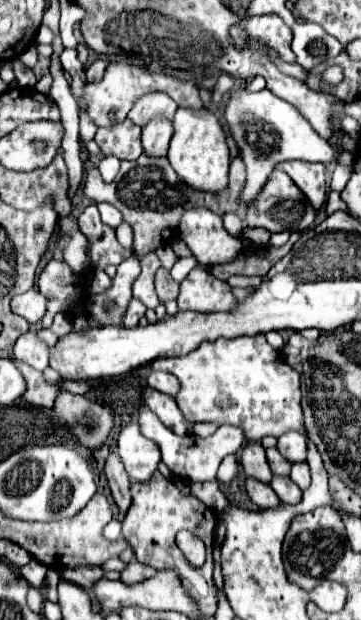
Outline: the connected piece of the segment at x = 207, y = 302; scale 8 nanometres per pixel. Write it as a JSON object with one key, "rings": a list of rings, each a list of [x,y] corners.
{"rings":[[[197,265],[185,277],[177,295],[179,311],[230,312],[236,305],[237,299],[227,281],[211,277],[203,265]]]}

